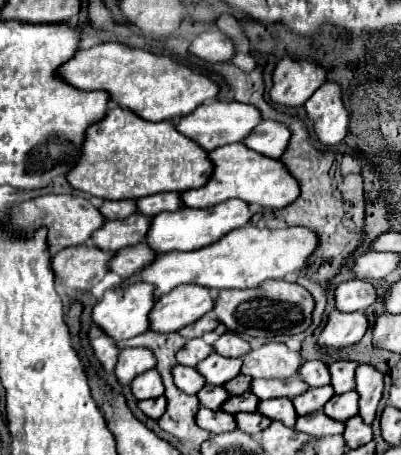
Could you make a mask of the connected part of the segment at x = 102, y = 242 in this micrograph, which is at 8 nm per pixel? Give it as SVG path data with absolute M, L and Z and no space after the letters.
M134 212L124 220L108 220L104 228L92 234L92 242L106 252L118 252L126 246L144 242L146 232L150 230L150 222L152 216L146 216L142 212Z

